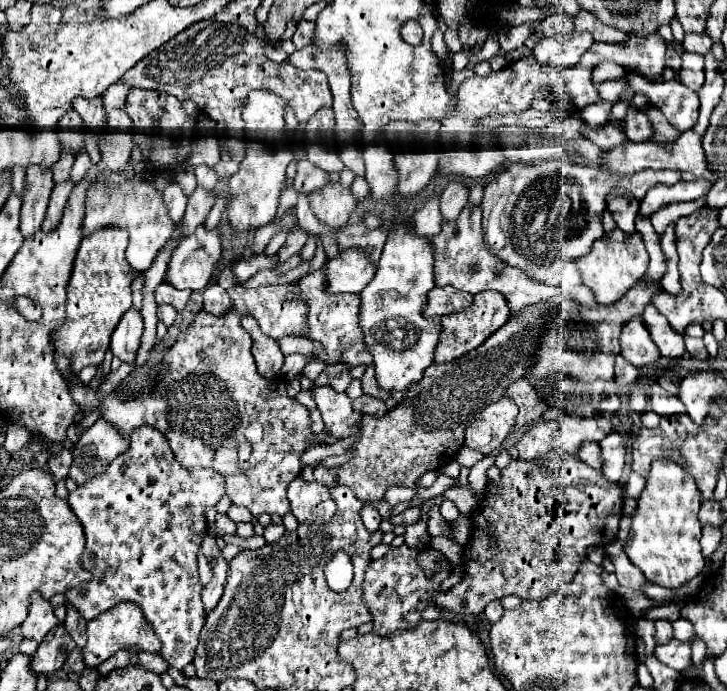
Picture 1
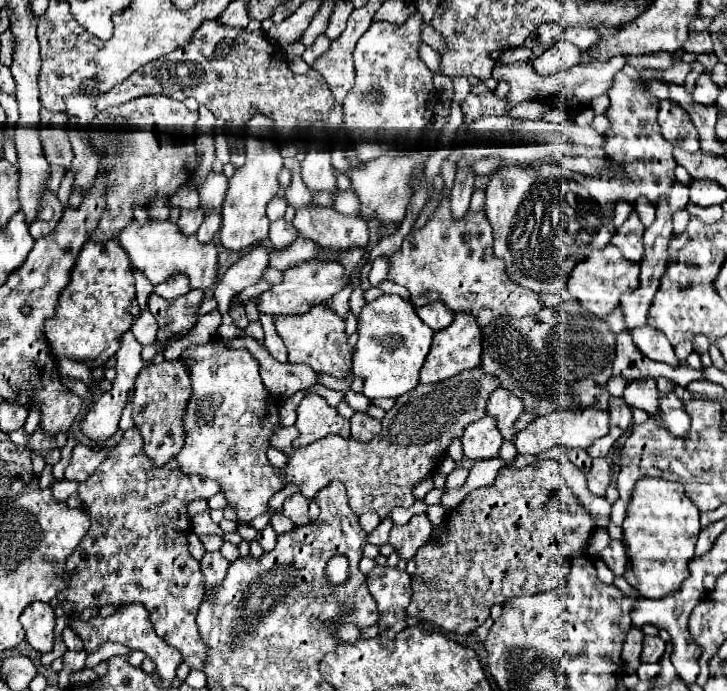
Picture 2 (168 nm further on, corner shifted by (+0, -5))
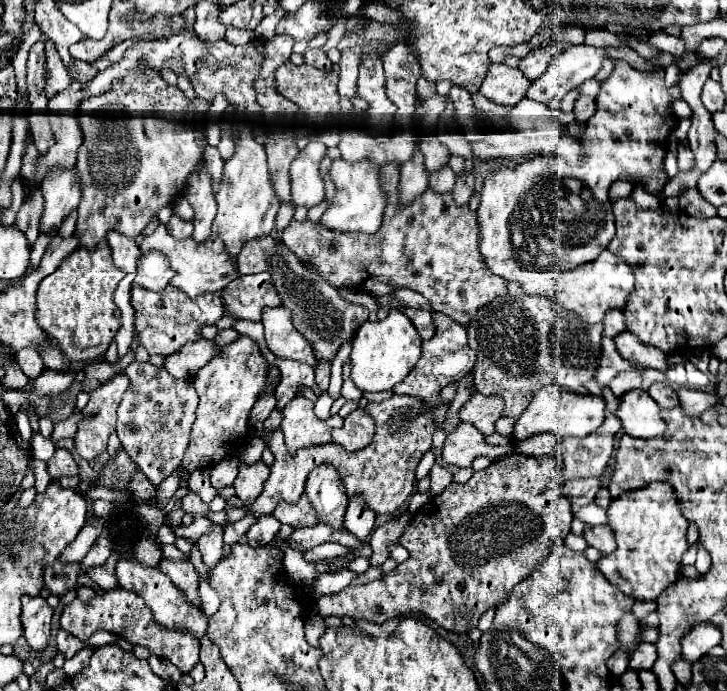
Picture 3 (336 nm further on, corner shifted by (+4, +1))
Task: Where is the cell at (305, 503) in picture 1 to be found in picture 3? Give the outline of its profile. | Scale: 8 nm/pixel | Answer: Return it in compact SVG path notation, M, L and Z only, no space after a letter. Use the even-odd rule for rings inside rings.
M302 496L298 504L280 502L272 516L276 520L280 520L282 524L292 526L292 528L306 528L306 526L318 524L318 518L314 516L314 508L312 508L312 504L308 502L306 496Z

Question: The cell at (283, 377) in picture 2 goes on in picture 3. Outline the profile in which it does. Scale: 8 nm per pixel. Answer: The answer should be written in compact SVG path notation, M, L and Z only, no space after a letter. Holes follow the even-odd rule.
M196 340L196 342L186 344L174 356L168 356L164 360L164 368L166 368L166 372L170 372L176 378L192 380L196 376L196 372L204 364L208 364L218 352L220 350L214 346L212 340Z

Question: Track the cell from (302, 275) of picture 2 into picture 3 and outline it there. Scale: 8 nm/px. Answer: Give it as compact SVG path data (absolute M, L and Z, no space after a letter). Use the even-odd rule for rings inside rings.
M268 272L238 276L222 292L222 304L236 320L258 322L262 308L280 306L278 292Z

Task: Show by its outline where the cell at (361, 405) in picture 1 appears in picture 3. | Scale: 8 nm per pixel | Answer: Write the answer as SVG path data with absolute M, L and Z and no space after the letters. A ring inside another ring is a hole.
M354 410L346 420L342 428L336 428L332 432L334 444L342 446L346 452L356 452L366 448L372 442L374 436L374 420L364 410Z

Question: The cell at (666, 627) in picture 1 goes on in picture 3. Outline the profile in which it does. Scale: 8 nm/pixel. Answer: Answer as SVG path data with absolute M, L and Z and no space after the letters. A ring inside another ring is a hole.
M640 642L638 648L634 650L632 658L630 658L630 670L652 670L654 662L656 662L656 646L648 644L648 642Z

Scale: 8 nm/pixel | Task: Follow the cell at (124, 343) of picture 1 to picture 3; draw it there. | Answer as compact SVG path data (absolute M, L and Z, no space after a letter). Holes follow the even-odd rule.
M118 374L114 380L106 382L102 388L90 394L88 404L82 410L82 420L78 422L76 432L76 452L84 460L98 458L108 444L108 436L116 426L116 408L120 404L122 394L128 388L126 376Z

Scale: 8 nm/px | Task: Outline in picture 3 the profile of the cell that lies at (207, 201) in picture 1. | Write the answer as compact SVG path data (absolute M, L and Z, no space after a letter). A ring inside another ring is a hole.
M172 216L170 218L170 222L166 224L166 228L168 228L168 232L176 238L176 240L184 240L184 238L190 238L192 236L192 222L186 222L186 220L182 220L182 218L178 218L178 216Z

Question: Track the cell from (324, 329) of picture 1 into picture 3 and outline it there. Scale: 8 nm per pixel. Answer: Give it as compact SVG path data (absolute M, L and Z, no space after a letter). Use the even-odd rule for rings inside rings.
M284 306L264 308L262 310L262 326L264 326L264 336L266 336L266 346L276 358L306 362L310 366L318 364L312 346L292 326L290 312Z

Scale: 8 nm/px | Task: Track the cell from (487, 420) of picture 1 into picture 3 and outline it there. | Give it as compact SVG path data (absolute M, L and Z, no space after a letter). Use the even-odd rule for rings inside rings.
M458 424L454 432L446 436L444 448L442 448L442 460L448 466L458 468L470 468L474 458L488 456L492 460L498 460L502 456L510 456L514 452L514 444L508 442L504 446L488 446L484 442L484 436L472 426L472 424Z

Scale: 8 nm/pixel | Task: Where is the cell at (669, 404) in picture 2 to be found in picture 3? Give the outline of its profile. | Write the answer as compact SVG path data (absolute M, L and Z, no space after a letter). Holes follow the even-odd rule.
M630 390L620 396L620 408L616 416L622 420L624 434L632 438L654 438L666 430L666 422L660 418L660 406L648 392Z

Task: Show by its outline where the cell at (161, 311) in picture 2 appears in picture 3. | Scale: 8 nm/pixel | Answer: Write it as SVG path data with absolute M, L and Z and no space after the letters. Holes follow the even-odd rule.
M142 286L132 288L132 306L136 310L136 338L148 350L148 354L170 356L184 344L200 340L200 328L214 324L224 316L224 306L218 294L202 294L196 300L188 298L174 286L166 286L162 292L150 292Z

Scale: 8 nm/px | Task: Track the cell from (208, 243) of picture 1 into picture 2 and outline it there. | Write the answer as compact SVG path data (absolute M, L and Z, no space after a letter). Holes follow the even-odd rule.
M174 274L170 276L166 282L158 284L154 288L154 292L166 300L174 300L174 298L180 298L184 294L190 292L190 282L186 282L186 276L184 274Z

